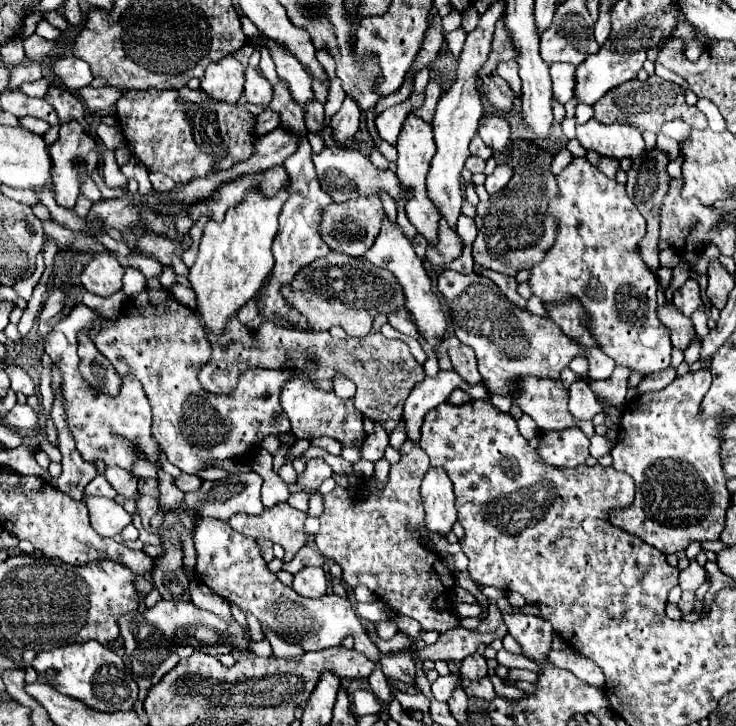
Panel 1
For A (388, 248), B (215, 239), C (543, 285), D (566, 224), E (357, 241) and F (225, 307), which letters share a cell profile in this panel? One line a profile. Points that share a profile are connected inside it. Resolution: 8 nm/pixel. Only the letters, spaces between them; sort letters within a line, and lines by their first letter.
A
B F
C D
E

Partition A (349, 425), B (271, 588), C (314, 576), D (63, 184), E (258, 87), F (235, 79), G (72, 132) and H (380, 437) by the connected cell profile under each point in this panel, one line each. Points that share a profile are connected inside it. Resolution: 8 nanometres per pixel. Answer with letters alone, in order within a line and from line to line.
A
B
C
D G
E
F
H

